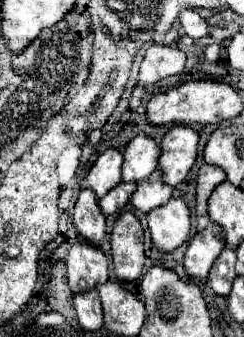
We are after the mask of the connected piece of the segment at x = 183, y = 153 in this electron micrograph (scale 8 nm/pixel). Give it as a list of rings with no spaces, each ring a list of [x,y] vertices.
[[[173,126],[161,142],[159,168],[169,186],[177,186],[191,170],[197,158],[199,134],[191,126]]]

